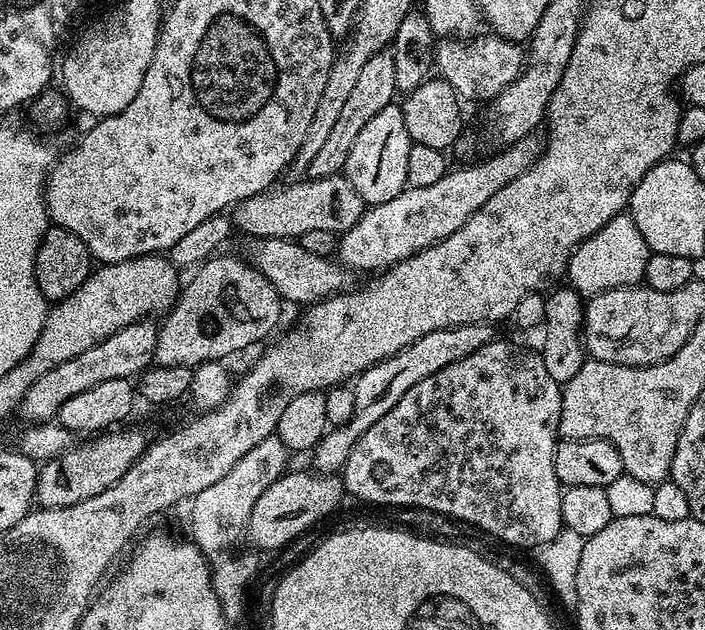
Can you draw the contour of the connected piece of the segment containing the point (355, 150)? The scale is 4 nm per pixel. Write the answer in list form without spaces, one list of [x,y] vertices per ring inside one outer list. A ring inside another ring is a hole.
[[[393,102],[386,106],[386,110],[378,110],[378,114],[374,114],[374,118],[370,118],[370,122],[362,126],[362,131],[358,133],[358,139],[350,150],[350,158],[346,158],[343,175],[347,176],[354,190],[358,190],[365,205],[390,202],[390,198],[404,191],[408,182],[406,161],[412,144],[412,139],[406,134],[404,110],[399,103]]]

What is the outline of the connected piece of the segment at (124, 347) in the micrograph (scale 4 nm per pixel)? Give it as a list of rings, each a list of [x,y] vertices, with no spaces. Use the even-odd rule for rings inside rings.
[[[145,318],[136,324],[124,326],[122,330],[110,334],[110,338],[98,342],[98,346],[90,346],[90,350],[78,354],[78,358],[70,358],[46,370],[46,374],[42,374],[42,378],[38,378],[38,382],[26,390],[18,409],[19,415],[24,415],[28,422],[52,422],[59,417],[62,404],[74,398],[74,394],[82,394],[82,390],[90,390],[90,386],[110,382],[110,378],[132,380],[139,377],[156,359],[158,328],[152,322]]]

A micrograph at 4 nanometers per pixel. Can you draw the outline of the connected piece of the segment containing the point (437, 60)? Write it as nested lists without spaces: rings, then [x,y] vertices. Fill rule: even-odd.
[[[473,35],[471,38],[444,38],[434,48],[434,68],[439,79],[445,80],[461,101],[484,100],[490,102],[510,82],[514,82],[523,72],[526,63],[526,52],[515,40],[506,40],[502,36]]]

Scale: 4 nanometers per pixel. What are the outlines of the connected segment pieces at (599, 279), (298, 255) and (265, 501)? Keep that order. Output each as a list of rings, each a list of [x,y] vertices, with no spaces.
[[[621,214],[606,222],[602,230],[598,230],[576,247],[576,252],[568,263],[566,280],[577,292],[588,298],[611,288],[636,286],[644,279],[649,255],[650,249],[646,238],[642,238],[631,215]]]
[[[252,238],[247,243],[246,259],[248,263],[260,271],[262,278],[266,278],[266,282],[270,282],[270,286],[274,286],[281,301],[288,303],[289,300],[292,304],[307,306],[317,304],[319,300],[329,300],[331,296],[349,291],[353,287],[353,273],[343,264],[326,256],[310,254],[310,250],[302,250],[302,246],[296,240]]]
[[[285,471],[284,475],[270,482],[270,486],[262,490],[258,502],[254,502],[254,510],[250,510],[246,529],[247,539],[252,539],[253,549],[276,552],[286,547],[295,536],[302,535],[323,516],[330,515],[339,506],[340,499],[345,499],[344,482],[339,475],[292,471]]]

